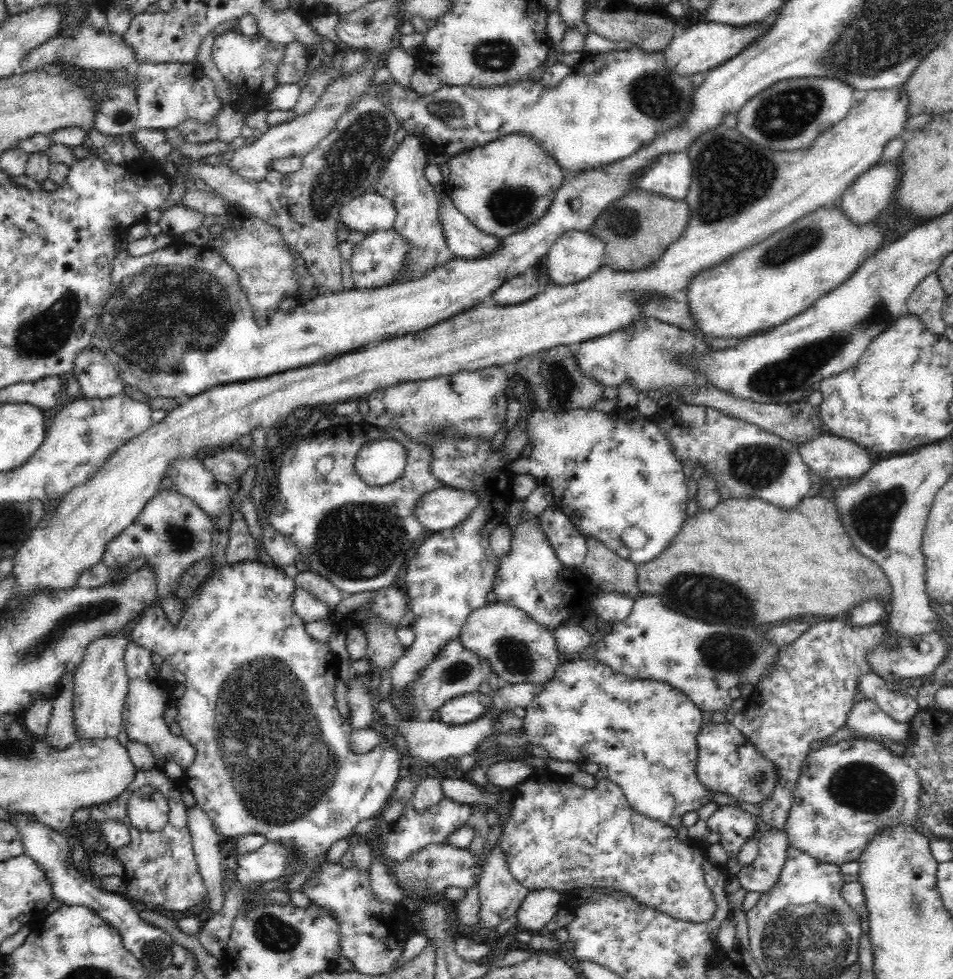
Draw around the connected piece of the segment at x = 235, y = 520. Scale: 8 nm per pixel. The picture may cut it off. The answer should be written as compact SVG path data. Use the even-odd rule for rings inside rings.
M240 511L232 514L228 538L228 546L225 550L226 563L236 564L256 559L258 546L252 539L248 531L248 525L242 519Z

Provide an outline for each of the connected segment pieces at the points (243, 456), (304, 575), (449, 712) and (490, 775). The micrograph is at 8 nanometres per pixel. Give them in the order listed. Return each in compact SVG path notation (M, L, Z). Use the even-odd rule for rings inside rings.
M235 448L218 449L201 460L217 481L228 486L240 485L242 476L254 465L252 454L236 451Z
M301 568L295 577L295 582L296 587L312 594L333 610L336 609L343 596L343 593L332 585L327 577L320 576L314 571L307 572Z
M474 691L445 702L438 710L439 721L446 725L462 725L482 716L484 707L478 699L480 692Z
M520 761L497 762L496 764L486 768L486 781L488 781L488 784L493 790L497 789L498 787L511 789L517 784L526 781L532 773L534 773L534 769L532 769L530 765Z

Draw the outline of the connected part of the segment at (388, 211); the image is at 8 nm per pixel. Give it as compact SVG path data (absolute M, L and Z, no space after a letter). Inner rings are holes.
M374 190L347 202L339 213L340 221L346 224L348 230L358 230L365 235L390 230L397 219L393 200Z

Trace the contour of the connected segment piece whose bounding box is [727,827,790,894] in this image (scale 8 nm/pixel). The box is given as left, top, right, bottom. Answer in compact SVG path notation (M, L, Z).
M771 827L765 836L758 838L759 853L754 864L742 867L739 871L729 873L727 879L738 878L742 888L747 892L768 892L780 878L785 864L786 848L789 838L785 831Z

